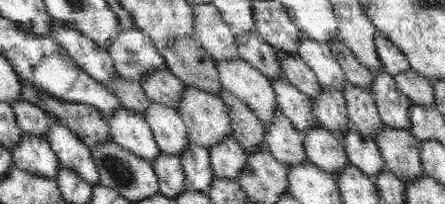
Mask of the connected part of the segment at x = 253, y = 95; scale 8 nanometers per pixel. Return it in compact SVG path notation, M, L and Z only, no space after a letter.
M242 58L216 61L223 88L239 98L265 124L278 112L278 101L270 79Z

